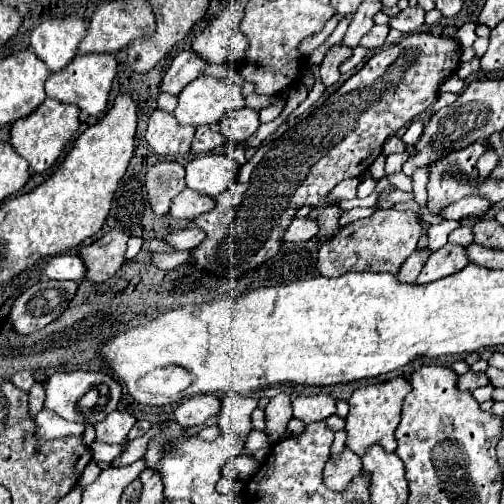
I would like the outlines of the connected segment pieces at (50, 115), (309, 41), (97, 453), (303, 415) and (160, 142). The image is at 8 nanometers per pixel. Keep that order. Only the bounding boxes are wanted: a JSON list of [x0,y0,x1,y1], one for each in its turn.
[[11,98,79,174],[299,16,341,58],[91,440,127,462],[293,394,335,422],[147,110,195,156]]

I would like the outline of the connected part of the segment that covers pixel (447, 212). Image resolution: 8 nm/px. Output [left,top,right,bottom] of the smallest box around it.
[439,196,491,220]

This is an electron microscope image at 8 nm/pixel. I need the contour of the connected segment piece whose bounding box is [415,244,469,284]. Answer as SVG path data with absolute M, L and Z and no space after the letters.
M445 244L443 248L439 248L437 252L431 254L429 262L423 266L423 270L421 270L421 274L415 282L427 284L427 282L445 278L449 274L463 270L467 264L469 264L469 260L467 260L467 254L465 254L465 246Z

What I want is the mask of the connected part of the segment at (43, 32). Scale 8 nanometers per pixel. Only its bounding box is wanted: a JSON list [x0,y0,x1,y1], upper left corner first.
[31,16,85,72]

